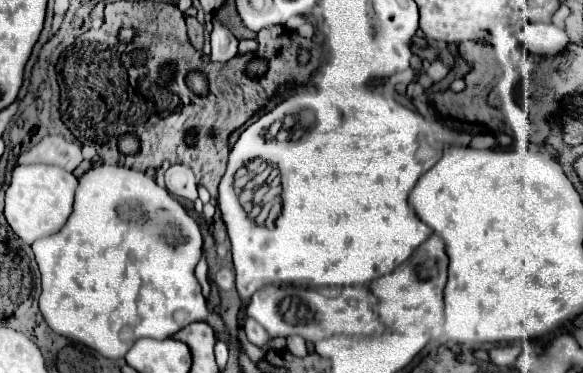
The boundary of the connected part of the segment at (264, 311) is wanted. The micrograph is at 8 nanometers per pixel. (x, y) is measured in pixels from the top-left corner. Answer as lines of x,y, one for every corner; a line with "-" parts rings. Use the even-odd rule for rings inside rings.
264,286
252,296
248,314
254,320
258,320
272,336
288,336
296,332
296,328
288,328
288,324
282,320
278,312
278,302
280,302
278,286

